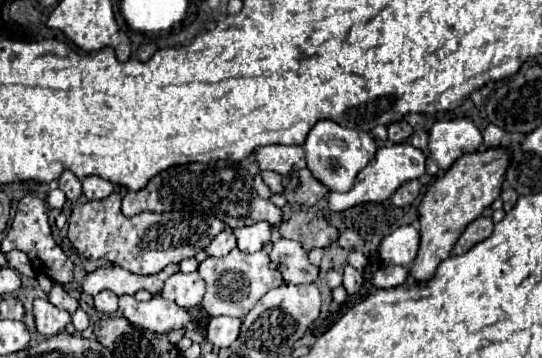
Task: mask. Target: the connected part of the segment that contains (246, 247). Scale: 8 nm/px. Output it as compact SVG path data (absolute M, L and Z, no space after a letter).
M255 222L253 226L245 226L245 228L235 228L235 236L237 236L237 248L243 252L257 252L261 250L267 242L271 242L273 238L273 230L275 226L271 226L269 222Z

